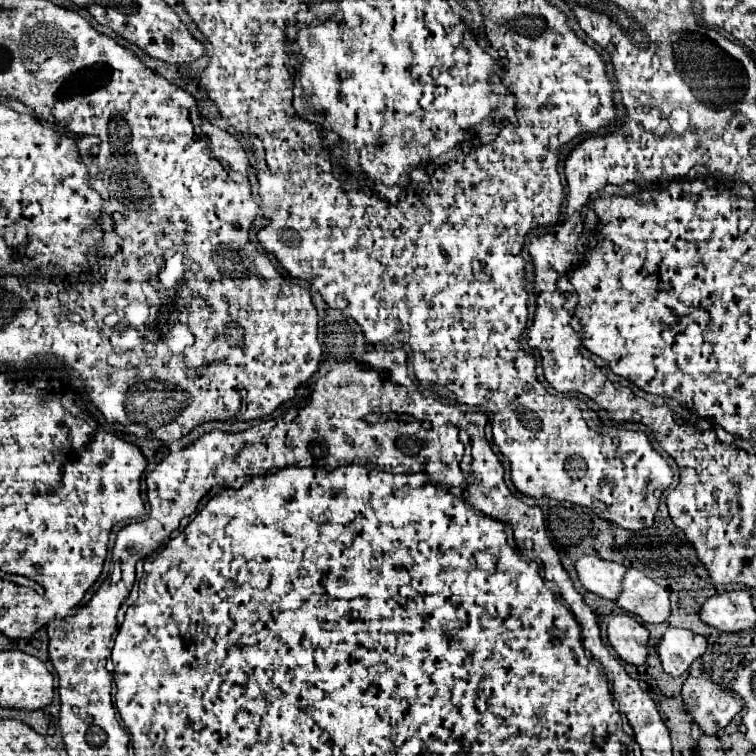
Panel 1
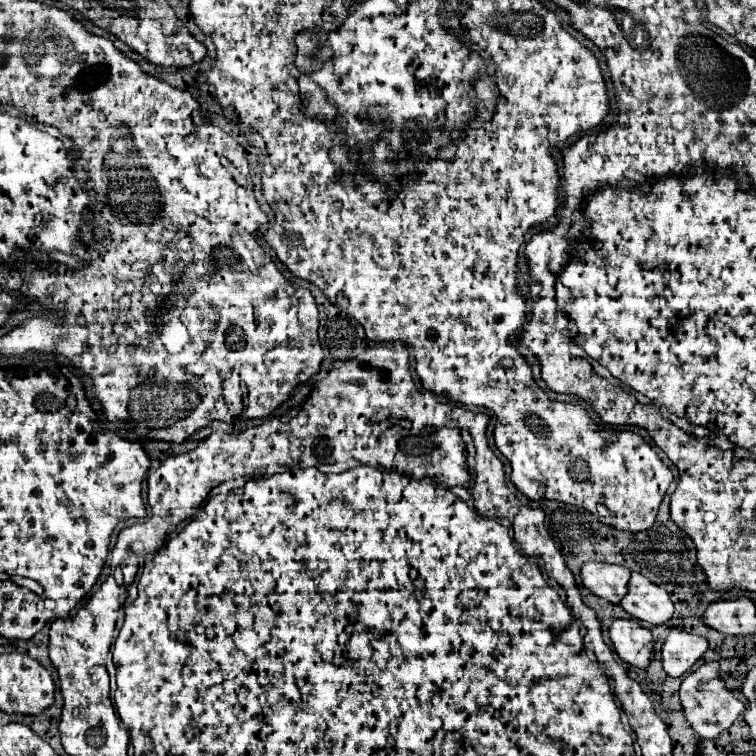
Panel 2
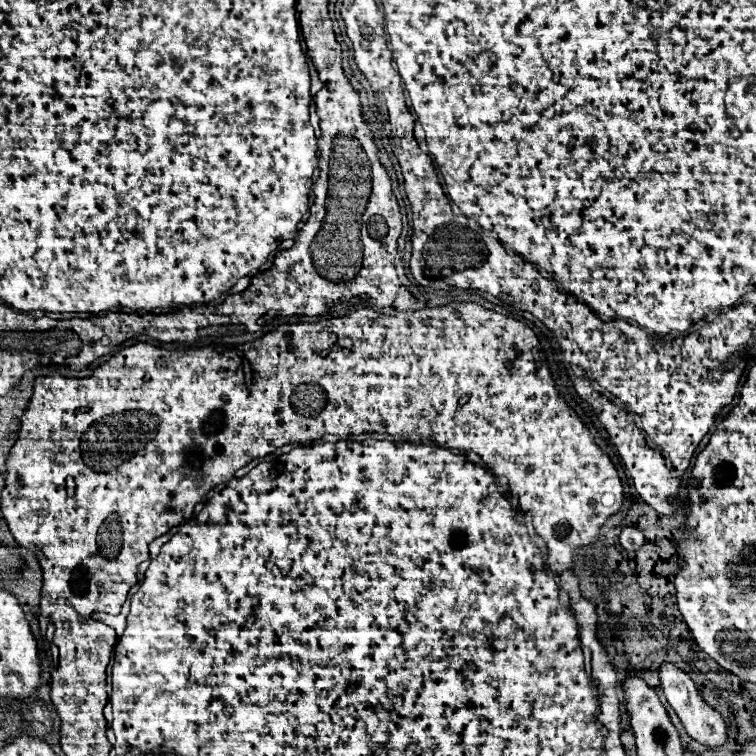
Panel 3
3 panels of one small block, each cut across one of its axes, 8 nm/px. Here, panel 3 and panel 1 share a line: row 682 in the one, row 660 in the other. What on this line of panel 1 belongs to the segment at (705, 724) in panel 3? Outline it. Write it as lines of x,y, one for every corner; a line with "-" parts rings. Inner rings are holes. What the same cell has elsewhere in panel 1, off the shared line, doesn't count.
670,626
660,640
658,656
664,672
670,676
682,676
690,664
706,652
706,638
684,628

